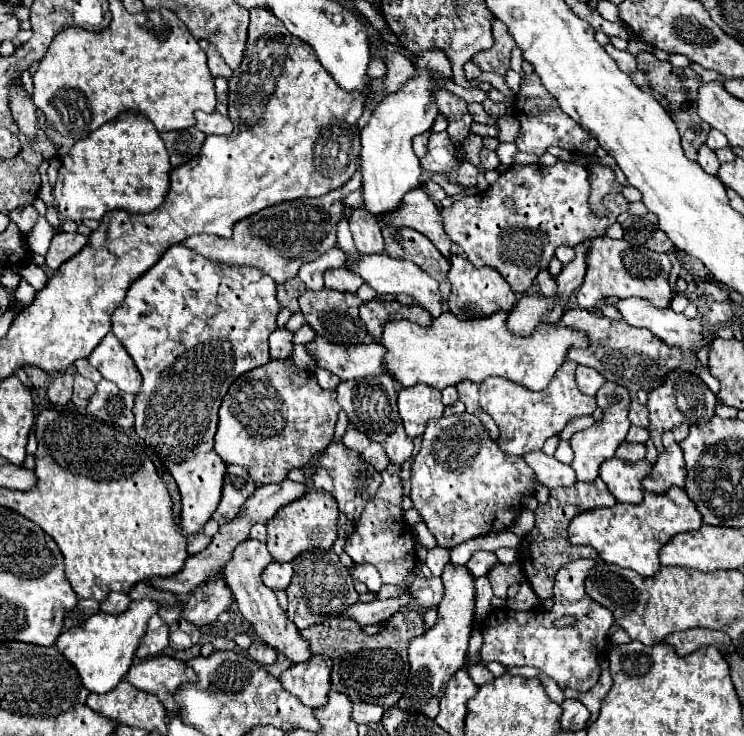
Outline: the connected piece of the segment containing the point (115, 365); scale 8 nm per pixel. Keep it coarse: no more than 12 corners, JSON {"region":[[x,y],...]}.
{"region":[[113,333],[87,359],[121,391],[139,393],[141,373]]}

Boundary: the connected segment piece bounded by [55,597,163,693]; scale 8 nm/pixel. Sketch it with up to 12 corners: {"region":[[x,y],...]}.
{"region":[[161,603],[95,613],[55,647],[89,691],[107,693],[129,671]]}

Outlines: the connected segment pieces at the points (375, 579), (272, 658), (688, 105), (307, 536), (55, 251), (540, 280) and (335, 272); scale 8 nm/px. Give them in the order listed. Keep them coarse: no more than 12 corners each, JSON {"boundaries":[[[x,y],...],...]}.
{"boundaries":[[[353,565],[353,581],[365,583],[377,593],[383,585],[373,565]],[[253,641],[247,651],[259,665],[273,665],[277,651],[263,641]],[[637,55],[633,83],[675,121],[687,159],[697,159],[709,125],[697,115],[697,89],[719,73],[683,69]],[[321,491],[267,521],[267,549],[291,561],[337,539],[337,501]],[[57,233],[45,255],[49,269],[59,269],[75,257],[87,237]],[[549,271],[537,275],[543,295],[555,293],[555,279]],[[327,269],[325,287],[357,291],[363,279],[347,269]]]}

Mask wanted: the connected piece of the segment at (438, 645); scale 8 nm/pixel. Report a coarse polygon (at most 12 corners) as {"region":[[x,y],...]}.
{"region":[[447,563],[437,623],[409,643],[397,703],[431,719],[465,663],[475,577]]}

